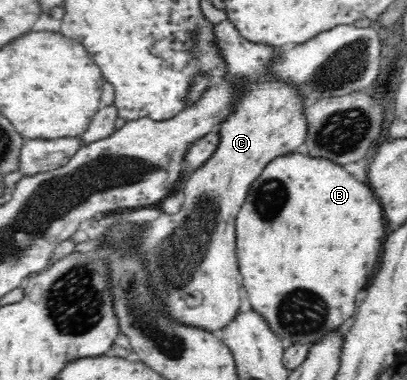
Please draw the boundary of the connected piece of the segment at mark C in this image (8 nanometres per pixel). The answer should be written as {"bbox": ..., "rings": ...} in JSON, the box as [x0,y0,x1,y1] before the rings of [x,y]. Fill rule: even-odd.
{"bbox":[140,19,308,330],"rings":[[[230,19],[213,25],[216,49],[220,59],[226,63],[225,79],[232,81],[236,94],[232,100],[230,114],[218,124],[218,146],[214,154],[204,162],[195,165],[185,177],[182,192],[185,200],[181,209],[174,215],[162,214],[150,222],[142,234],[140,252],[146,256],[152,276],[152,288],[168,308],[168,314],[182,322],[198,328],[220,330],[232,321],[240,309],[241,273],[237,260],[237,232],[234,224],[238,211],[246,200],[250,186],[270,160],[276,156],[298,150],[306,142],[308,121],[305,108],[308,104],[299,88],[273,72],[273,62],[282,54],[282,49],[264,43],[246,41]]]}

